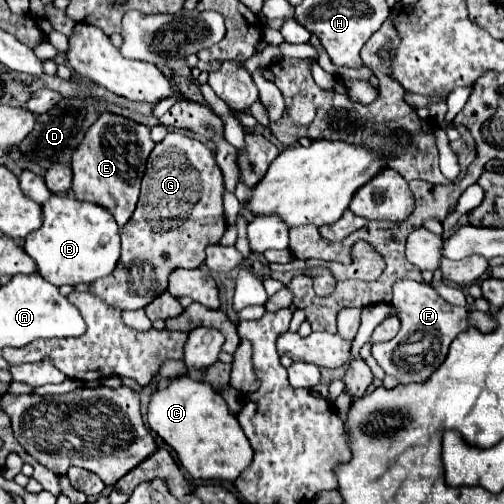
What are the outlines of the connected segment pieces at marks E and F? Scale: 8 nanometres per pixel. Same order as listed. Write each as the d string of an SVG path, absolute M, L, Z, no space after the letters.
M102 112L84 134L82 144L78 144L76 152L72 152L72 192L76 200L110 208L116 222L124 226L136 208L140 180L152 148L154 140L146 124L138 124L120 114Z
M410 279L398 280L393 285L391 303L398 308L402 328L394 340L374 342L372 356L376 358L380 368L388 376L398 378L400 384L428 380L430 374L444 362L450 342L468 328L468 310L448 304L434 292L432 286Z

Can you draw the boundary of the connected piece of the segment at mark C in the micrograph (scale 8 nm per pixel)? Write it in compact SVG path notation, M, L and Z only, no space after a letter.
M188 376L174 378L166 388L156 390L152 394L150 406L148 406L148 424L150 428L176 452L180 466L194 478L194 480L220 480L220 482L232 482L236 480L252 462L252 446L248 444L244 430L240 428L240 422L236 416L228 410L224 398L210 388L210 384L202 380L194 380Z

